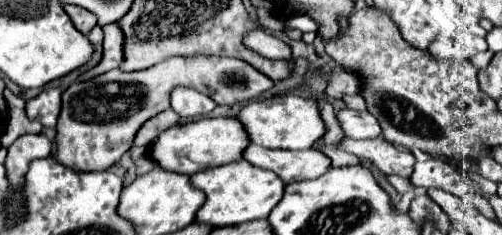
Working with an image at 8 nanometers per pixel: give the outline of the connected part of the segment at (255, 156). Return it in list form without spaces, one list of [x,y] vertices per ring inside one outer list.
[[[250,145],[244,151],[244,157],[256,167],[276,171],[276,175],[284,183],[316,179],[324,175],[332,161],[320,149],[304,149],[304,151],[278,151],[266,149],[260,145]]]

